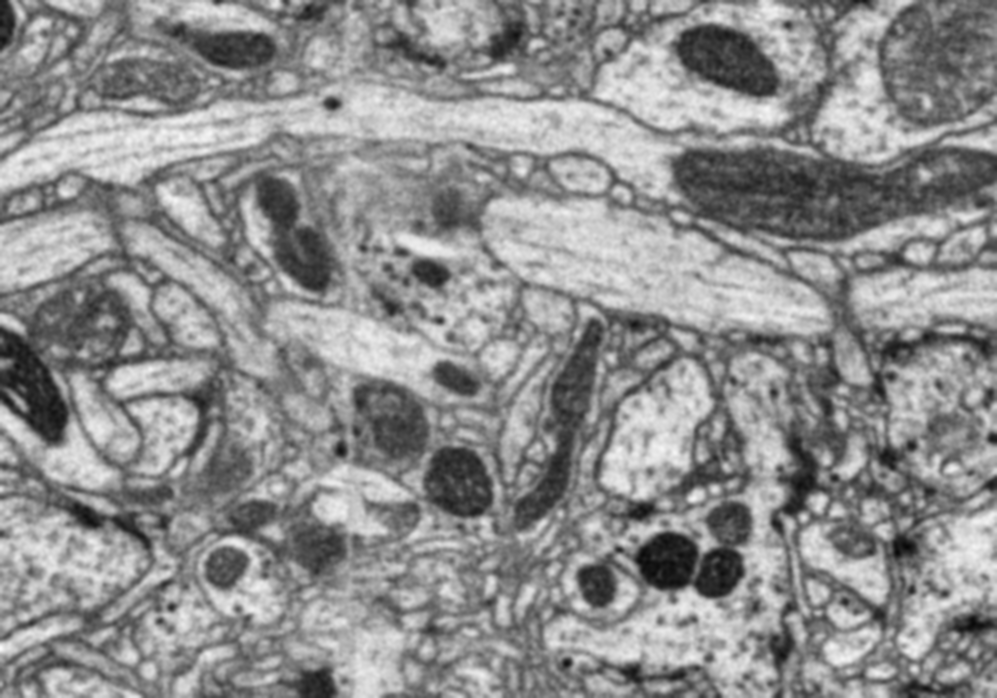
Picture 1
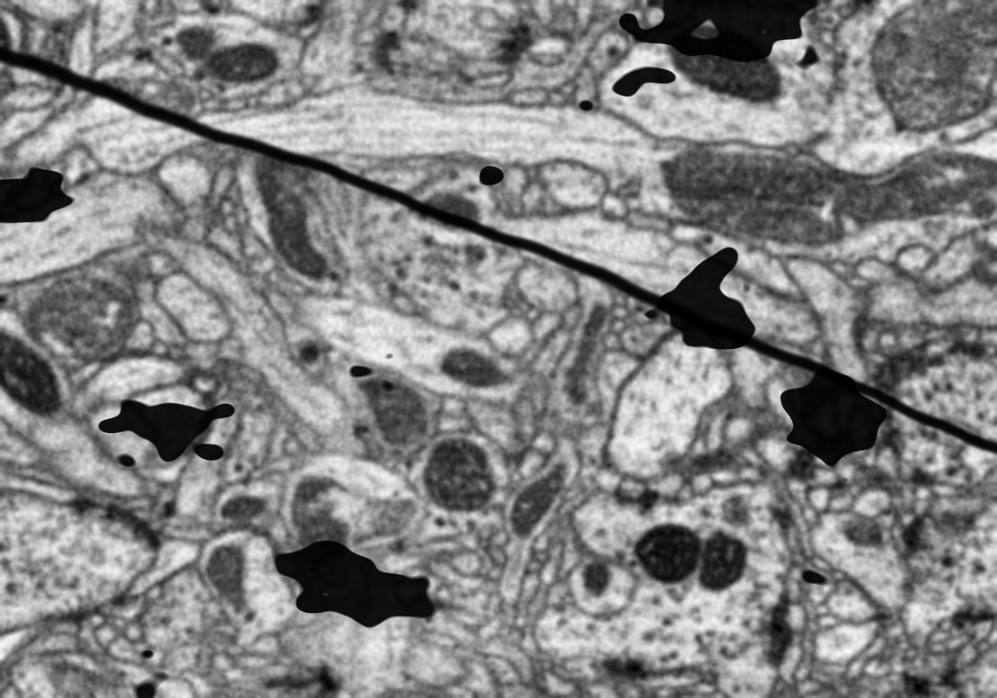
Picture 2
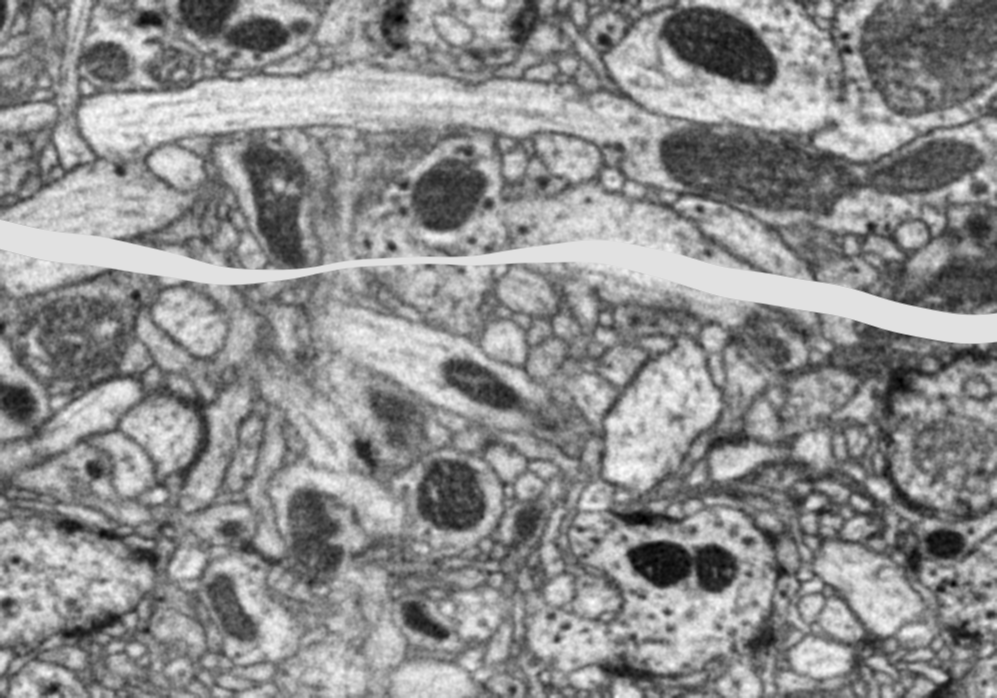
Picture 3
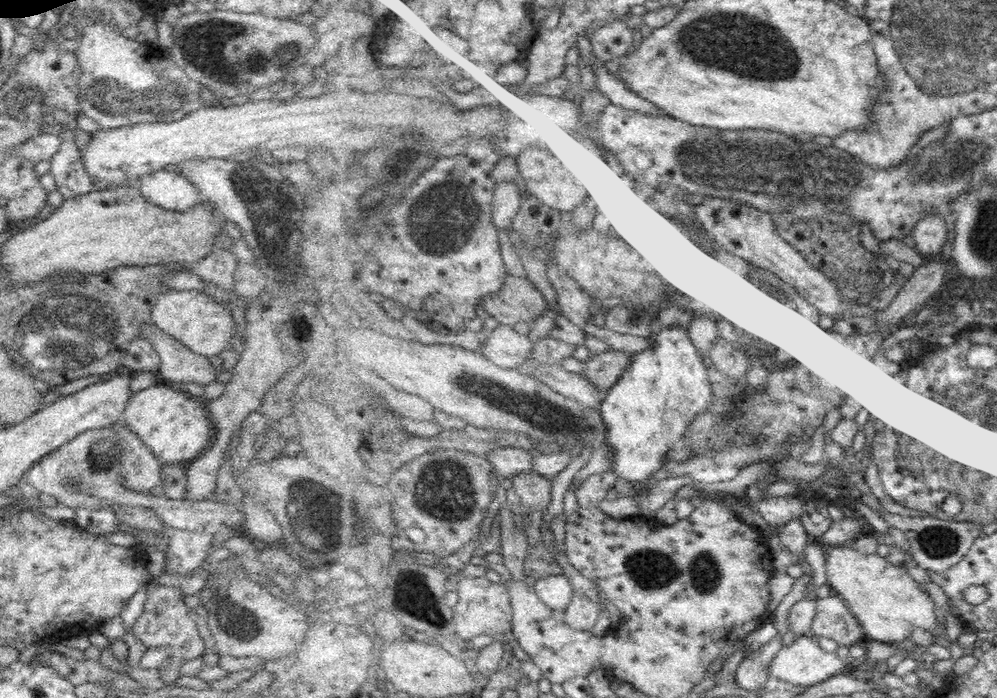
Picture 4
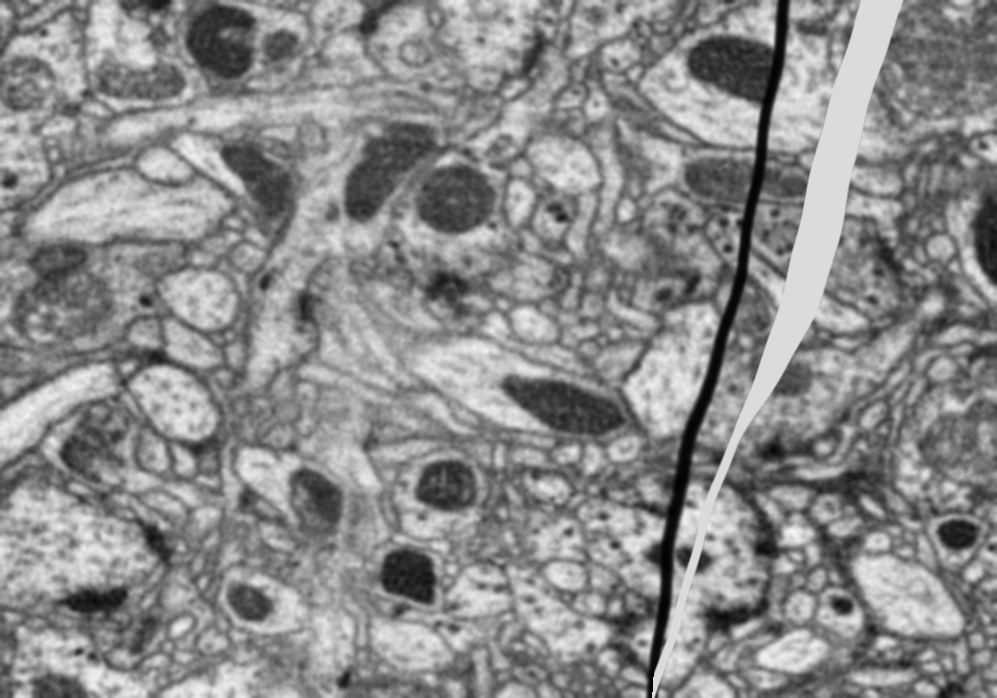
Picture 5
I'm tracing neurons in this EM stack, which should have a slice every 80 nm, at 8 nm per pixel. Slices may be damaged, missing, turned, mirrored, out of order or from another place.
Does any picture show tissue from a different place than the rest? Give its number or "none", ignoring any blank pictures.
none

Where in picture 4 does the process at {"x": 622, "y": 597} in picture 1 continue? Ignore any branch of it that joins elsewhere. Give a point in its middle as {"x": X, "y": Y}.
{"x": 583, "y": 613}

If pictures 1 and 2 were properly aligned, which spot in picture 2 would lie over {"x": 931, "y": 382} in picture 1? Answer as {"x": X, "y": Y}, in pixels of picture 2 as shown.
{"x": 926, "y": 394}

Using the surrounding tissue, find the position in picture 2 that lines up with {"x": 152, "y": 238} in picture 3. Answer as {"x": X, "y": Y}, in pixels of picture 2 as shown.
{"x": 157, "y": 247}

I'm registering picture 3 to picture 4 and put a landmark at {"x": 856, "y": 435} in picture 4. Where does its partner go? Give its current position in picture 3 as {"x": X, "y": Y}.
{"x": 869, "y": 434}

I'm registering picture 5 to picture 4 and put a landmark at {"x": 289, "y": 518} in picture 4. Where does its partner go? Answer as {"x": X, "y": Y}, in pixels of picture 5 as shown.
{"x": 291, "y": 507}

